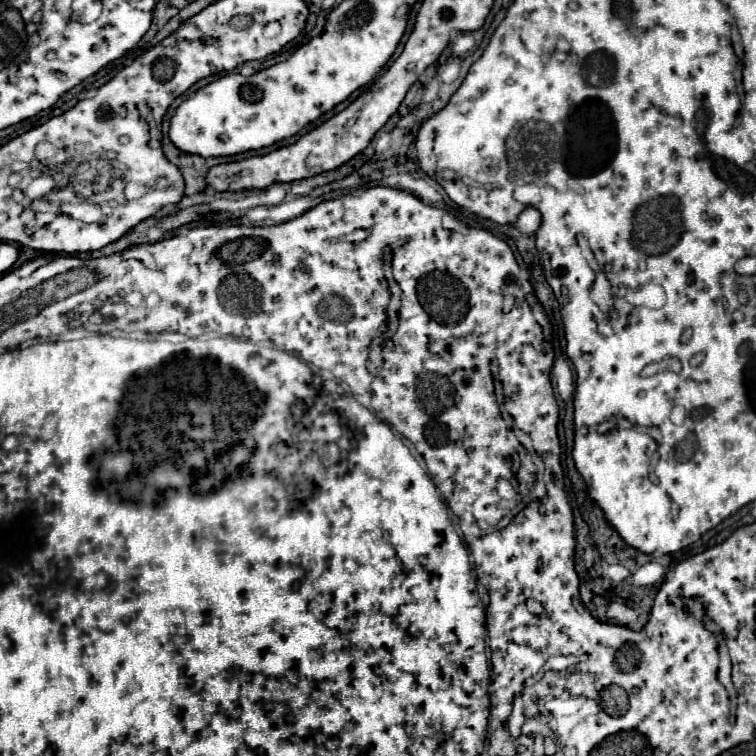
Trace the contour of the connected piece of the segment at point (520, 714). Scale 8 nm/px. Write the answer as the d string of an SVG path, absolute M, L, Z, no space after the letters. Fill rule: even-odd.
M518 694L518 696L514 698L512 714L510 714L510 718L508 718L507 721L508 728L510 728L510 734L512 734L514 738L520 736L520 728L522 728L522 724L524 724L524 706L522 704L522 696Z

